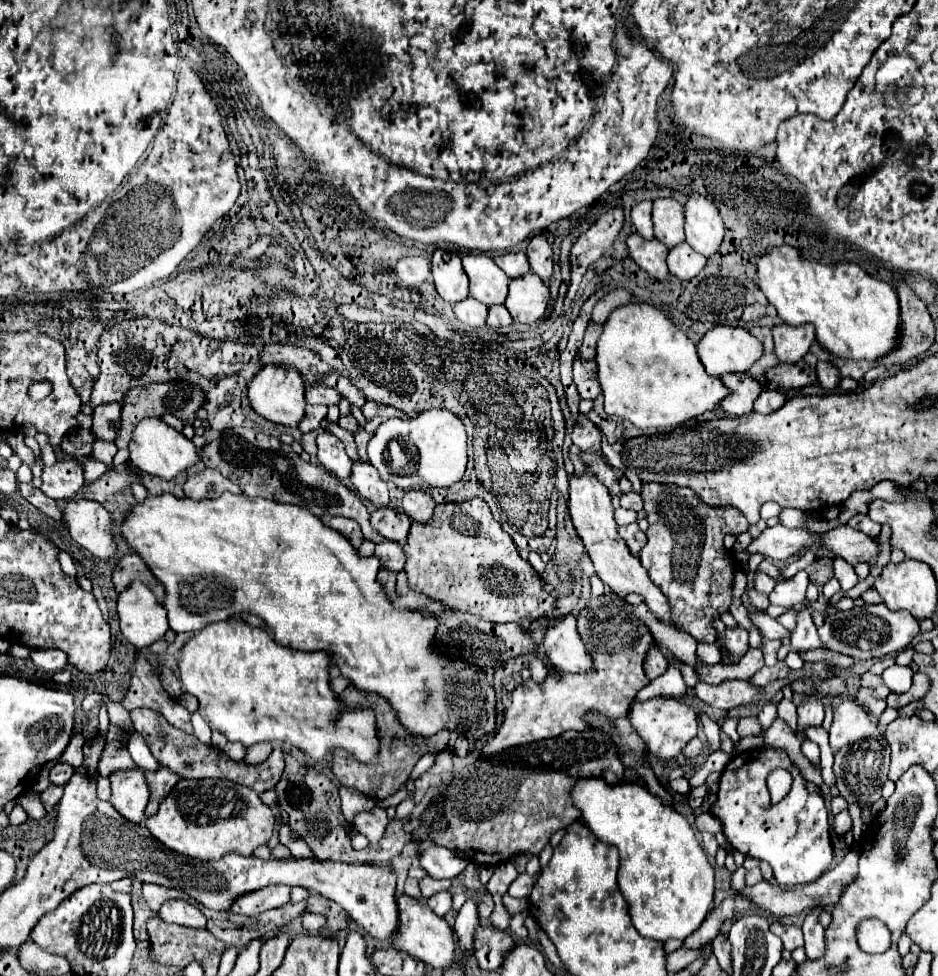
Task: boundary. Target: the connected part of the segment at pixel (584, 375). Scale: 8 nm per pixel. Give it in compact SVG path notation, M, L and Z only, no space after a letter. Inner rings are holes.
M574 360L574 384L578 388L580 398L594 400L600 394L600 384L596 378L596 362L594 360Z

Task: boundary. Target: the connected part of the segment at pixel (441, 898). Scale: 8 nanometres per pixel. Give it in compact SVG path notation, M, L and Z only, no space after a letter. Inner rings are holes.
M438 892L428 898L426 902L438 916L444 916L452 908L452 894L450 892Z

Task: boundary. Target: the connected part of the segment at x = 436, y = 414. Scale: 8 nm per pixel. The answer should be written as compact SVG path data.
M428 410L416 418L384 420L374 432L374 438L368 442L368 460L380 472L382 480L402 490L424 486L452 486L464 476L466 470L466 428L462 420L450 410Z

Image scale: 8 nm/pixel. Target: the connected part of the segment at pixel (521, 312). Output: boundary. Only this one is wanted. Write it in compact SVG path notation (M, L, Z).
M528 272L510 282L510 292L504 306L516 322L534 324L544 316L548 300L550 296L546 284L536 274Z

